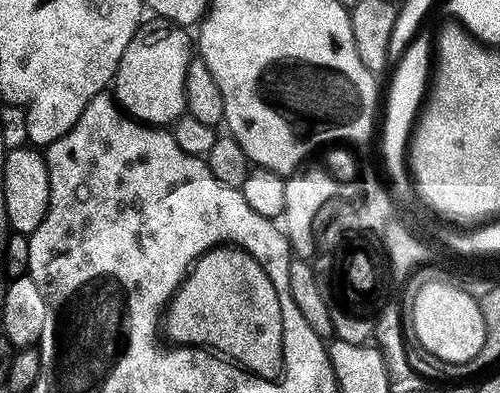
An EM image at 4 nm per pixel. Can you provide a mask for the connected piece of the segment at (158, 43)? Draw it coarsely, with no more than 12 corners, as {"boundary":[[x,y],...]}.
{"boundary":[[145,19],[122,50],[114,98],[135,120],[185,115],[194,44]]}

